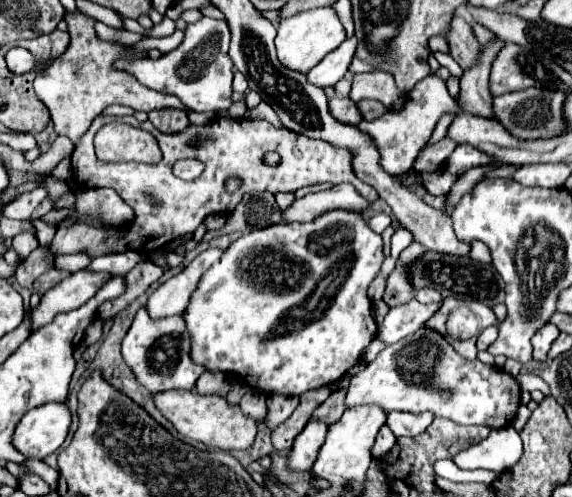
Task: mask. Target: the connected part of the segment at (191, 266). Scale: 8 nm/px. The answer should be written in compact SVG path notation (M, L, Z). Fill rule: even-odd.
M206 249L202 251L192 263L188 263L178 275L172 275L168 281L164 281L148 299L146 307L150 317L168 317L184 313L190 301L190 295L196 291L200 277L204 271L212 267L214 261L222 257L222 249Z

